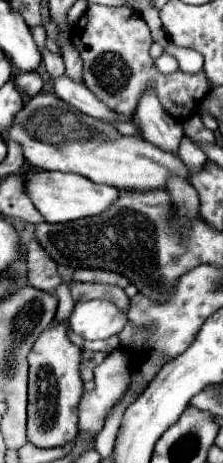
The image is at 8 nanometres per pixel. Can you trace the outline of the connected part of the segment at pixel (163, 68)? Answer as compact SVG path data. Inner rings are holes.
M162 54L162 56L156 60L156 66L158 66L158 70L160 70L160 72L170 74L172 70L176 70L176 68L178 68L178 62L176 62L176 58L174 58L174 56L170 56L170 54Z

